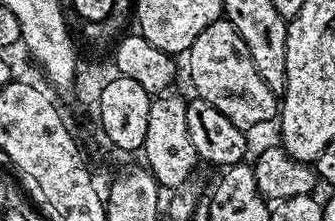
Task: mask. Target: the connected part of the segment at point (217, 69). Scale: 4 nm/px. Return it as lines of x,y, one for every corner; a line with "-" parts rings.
217,20
203,29
189,47
187,58
196,96
214,105
237,128
252,131
263,123
276,120
279,113
278,96
259,77
246,43
228,20

